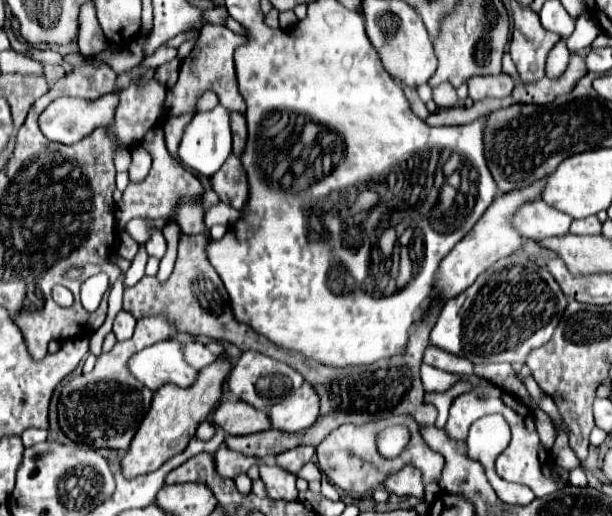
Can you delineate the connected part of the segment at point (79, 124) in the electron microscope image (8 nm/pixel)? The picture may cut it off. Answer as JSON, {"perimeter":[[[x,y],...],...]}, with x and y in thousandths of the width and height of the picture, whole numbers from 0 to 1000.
{"perimeter":[[[188,172],[185,180],[175,180],[168,188],[162,188],[158,196],[136,196],[136,192],[113,192],[113,188],[100,188],[90,192],[64,227],[64,246],[70,254],[70,262],[80,273],[90,277],[106,277],[106,281],[119,281],[136,267],[147,262],[158,246],[185,248],[188,211],[191,196],[194,196],[194,176]]]}

